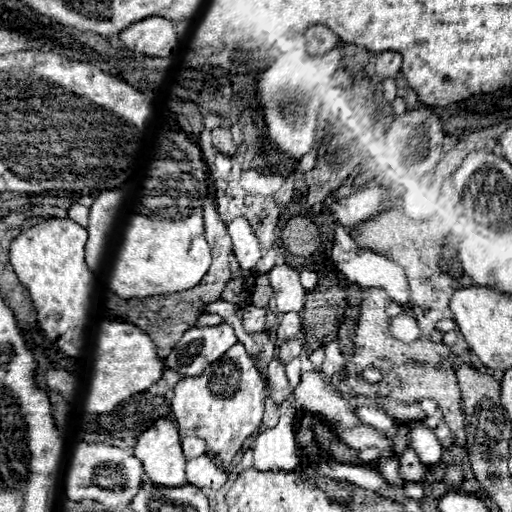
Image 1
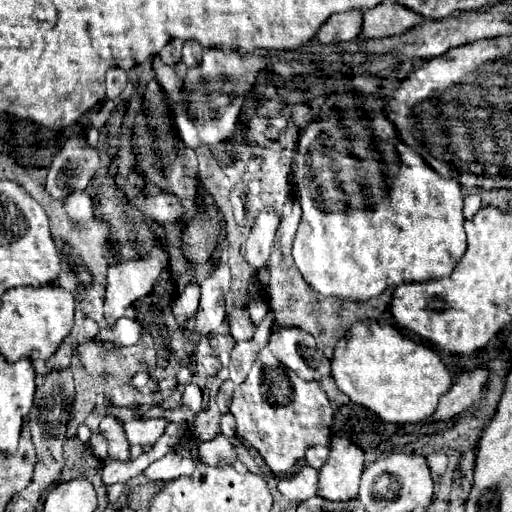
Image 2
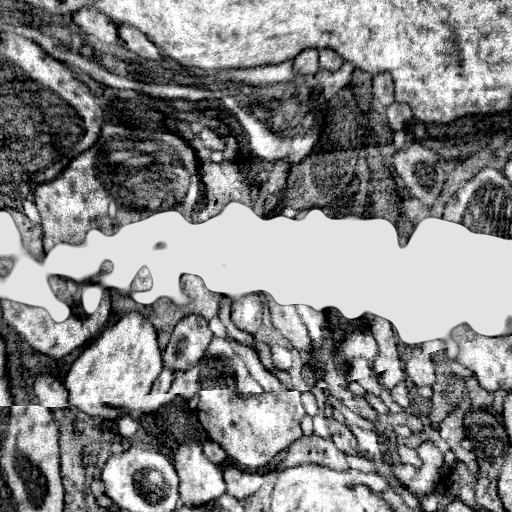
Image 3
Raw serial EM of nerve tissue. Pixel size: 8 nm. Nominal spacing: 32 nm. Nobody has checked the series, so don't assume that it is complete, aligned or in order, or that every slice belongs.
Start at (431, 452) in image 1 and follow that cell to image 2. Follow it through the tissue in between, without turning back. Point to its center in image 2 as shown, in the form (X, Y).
(98, 444)

